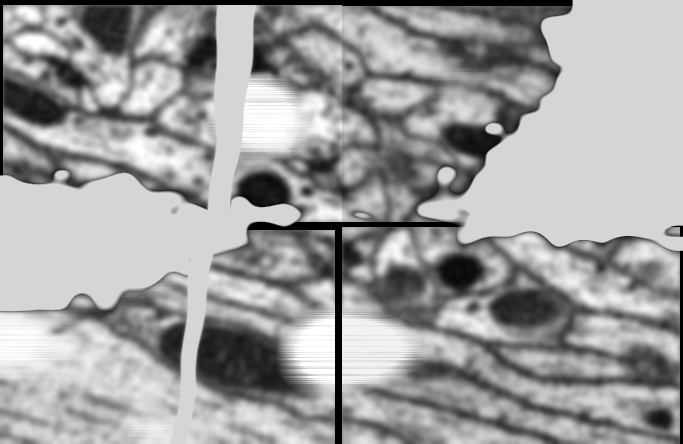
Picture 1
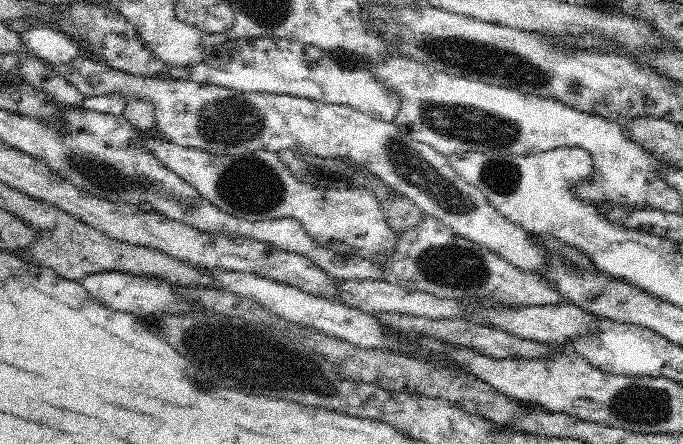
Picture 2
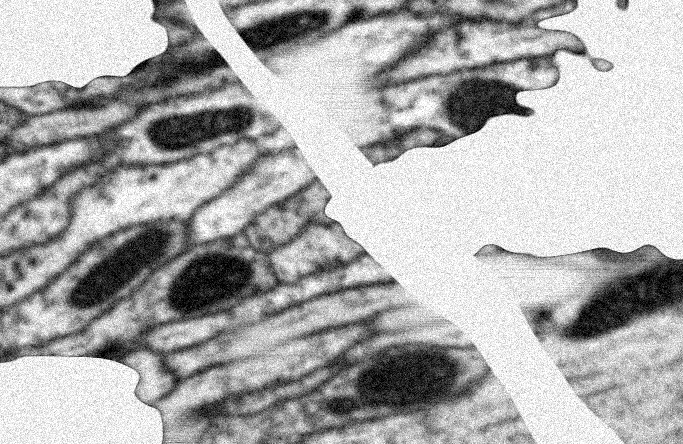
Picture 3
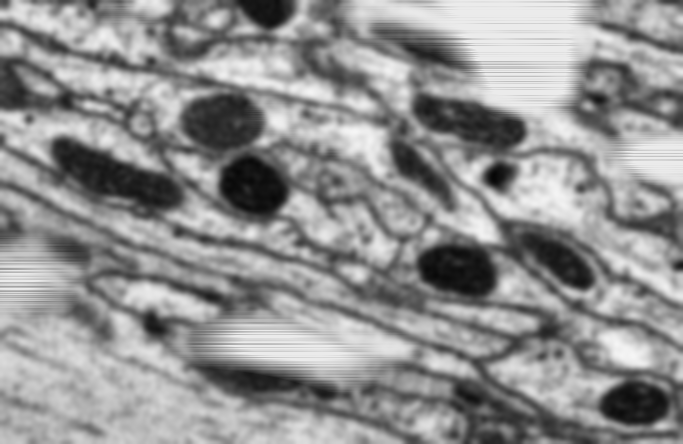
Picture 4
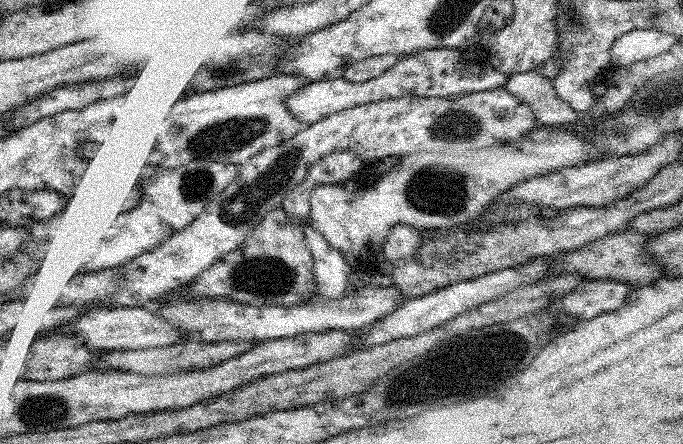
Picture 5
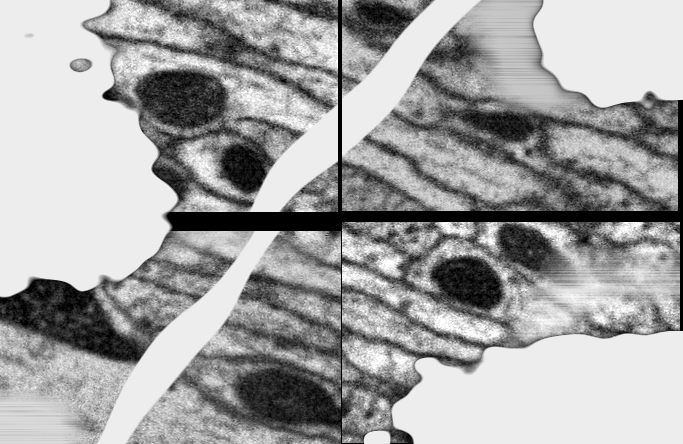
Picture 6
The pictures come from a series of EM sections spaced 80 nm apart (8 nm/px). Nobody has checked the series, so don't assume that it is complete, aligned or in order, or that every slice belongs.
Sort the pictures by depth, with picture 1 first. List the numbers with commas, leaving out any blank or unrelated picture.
1, 5, 2, 4, 3, 6

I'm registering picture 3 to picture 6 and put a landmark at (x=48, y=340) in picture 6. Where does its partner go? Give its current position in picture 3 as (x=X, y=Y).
(x=640, y=327)

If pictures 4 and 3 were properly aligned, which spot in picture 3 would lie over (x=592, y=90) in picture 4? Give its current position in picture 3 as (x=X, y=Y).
(x=77, y=100)

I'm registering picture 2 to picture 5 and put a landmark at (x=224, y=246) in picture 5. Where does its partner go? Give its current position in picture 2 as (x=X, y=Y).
(x=481, y=236)

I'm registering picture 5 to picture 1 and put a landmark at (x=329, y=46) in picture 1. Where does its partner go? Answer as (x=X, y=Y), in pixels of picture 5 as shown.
(x=395, y=54)

